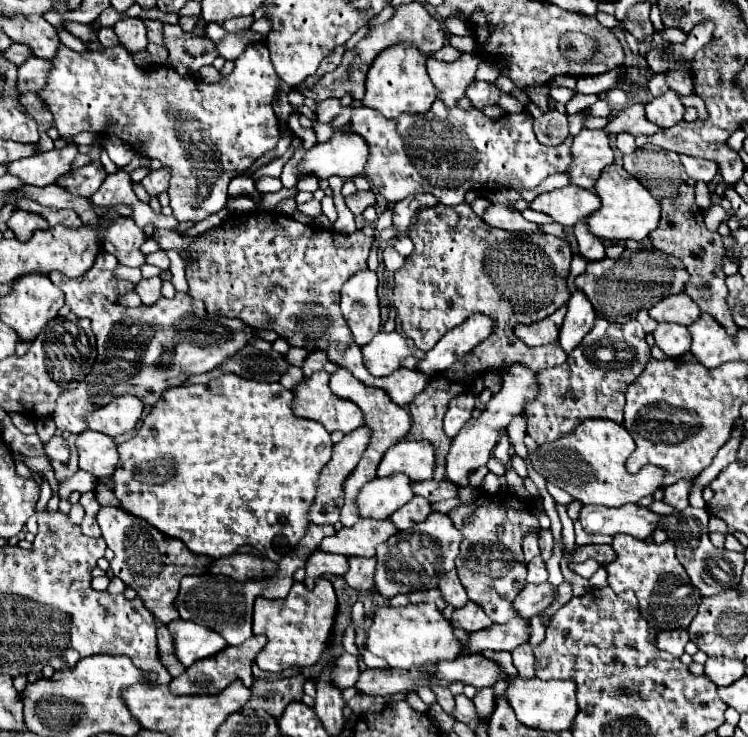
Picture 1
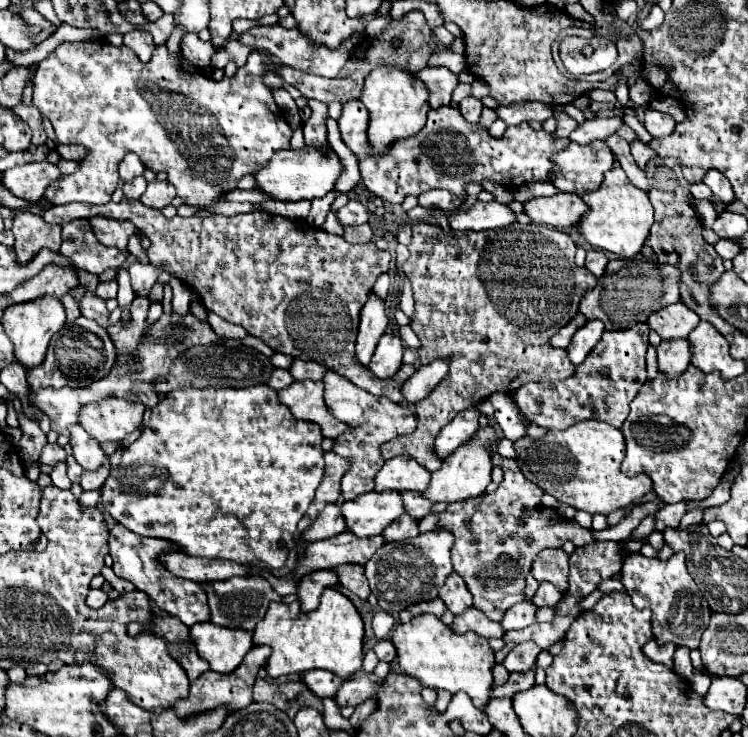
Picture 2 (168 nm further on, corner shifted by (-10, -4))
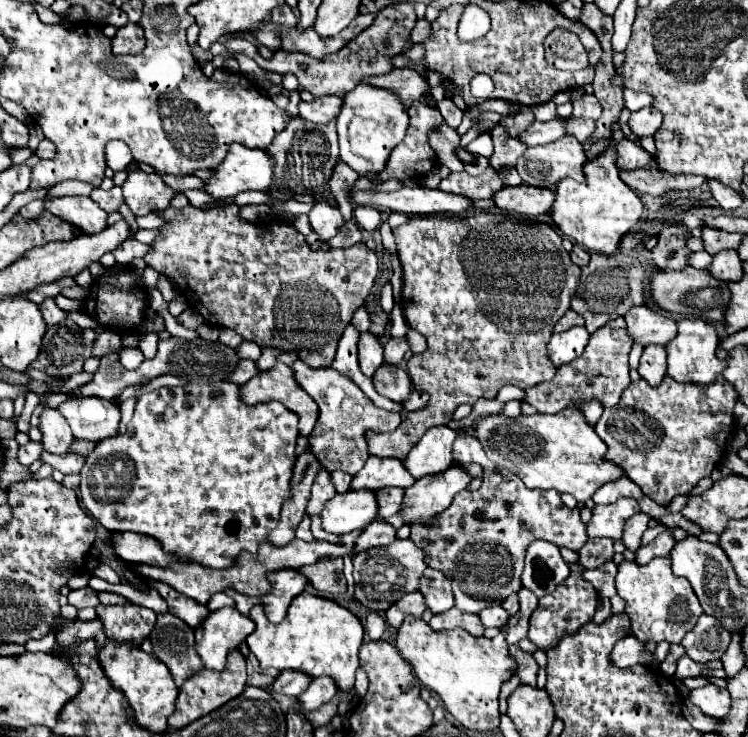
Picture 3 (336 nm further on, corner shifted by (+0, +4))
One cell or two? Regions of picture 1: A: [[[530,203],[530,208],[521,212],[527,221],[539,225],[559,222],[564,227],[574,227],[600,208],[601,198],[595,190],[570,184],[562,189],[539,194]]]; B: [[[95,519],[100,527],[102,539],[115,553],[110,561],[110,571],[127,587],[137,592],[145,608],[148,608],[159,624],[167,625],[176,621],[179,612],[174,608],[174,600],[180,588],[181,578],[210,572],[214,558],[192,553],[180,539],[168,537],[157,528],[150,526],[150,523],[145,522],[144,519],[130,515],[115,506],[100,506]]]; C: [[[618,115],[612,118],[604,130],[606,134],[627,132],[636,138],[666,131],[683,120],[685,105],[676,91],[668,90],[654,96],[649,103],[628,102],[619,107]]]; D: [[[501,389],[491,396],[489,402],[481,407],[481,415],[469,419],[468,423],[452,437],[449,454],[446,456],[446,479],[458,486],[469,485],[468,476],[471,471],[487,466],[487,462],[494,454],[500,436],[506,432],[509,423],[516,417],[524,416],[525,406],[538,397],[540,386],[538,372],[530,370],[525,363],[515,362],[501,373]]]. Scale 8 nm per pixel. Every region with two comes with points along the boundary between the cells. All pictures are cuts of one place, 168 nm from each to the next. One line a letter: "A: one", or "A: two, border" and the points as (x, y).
A: two, border (529, 208), (546, 213), (555, 221)
B: one
C: two, border (645, 104), (644, 115), (651, 122), (665, 128)
D: one

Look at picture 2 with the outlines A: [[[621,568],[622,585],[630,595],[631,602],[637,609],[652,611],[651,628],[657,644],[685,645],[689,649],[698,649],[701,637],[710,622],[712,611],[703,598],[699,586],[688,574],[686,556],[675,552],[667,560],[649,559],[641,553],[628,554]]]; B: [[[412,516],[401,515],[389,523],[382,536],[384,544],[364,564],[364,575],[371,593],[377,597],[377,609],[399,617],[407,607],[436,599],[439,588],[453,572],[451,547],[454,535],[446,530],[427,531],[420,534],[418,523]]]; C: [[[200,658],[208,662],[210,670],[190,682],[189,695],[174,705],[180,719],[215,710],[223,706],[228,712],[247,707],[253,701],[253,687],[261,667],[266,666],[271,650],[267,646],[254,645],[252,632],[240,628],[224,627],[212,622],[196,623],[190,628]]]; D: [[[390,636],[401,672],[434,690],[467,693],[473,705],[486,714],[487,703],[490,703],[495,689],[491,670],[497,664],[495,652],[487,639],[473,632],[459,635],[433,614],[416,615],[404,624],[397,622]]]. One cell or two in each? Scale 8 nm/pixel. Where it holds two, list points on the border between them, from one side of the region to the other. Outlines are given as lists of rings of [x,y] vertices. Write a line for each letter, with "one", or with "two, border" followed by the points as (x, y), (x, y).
A: one
B: two, border (420, 534), (402, 542), (387, 542), (384, 544)
C: two, border (254, 645), (229, 673), (217, 673), (212, 669), (210, 670)
D: one

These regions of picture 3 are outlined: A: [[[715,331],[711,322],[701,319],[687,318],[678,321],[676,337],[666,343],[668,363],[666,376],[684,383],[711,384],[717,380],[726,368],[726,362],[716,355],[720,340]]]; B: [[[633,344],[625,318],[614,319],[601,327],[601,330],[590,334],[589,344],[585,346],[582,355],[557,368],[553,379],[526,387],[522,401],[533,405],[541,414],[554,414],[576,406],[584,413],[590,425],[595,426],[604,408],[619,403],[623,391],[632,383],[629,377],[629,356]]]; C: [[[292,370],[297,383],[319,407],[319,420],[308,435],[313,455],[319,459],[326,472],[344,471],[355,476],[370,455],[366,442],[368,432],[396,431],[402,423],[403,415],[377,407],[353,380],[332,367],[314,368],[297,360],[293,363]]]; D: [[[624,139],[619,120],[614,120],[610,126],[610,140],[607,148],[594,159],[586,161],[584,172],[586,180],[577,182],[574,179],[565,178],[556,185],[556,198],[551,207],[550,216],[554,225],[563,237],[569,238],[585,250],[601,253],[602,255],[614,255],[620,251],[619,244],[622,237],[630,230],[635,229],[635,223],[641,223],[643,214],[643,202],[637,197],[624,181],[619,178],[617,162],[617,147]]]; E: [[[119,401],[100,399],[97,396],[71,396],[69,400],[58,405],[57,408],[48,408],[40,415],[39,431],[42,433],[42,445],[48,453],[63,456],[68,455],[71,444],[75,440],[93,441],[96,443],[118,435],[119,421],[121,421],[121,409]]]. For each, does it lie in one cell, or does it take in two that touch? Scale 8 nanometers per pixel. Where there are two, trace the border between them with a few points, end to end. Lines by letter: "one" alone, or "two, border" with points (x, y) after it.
A: one
B: two, border (577, 407), (588, 400), (595, 399), (603, 408)
C: one
D: one
E: two, border (57, 408), (68, 424), (76, 439)

